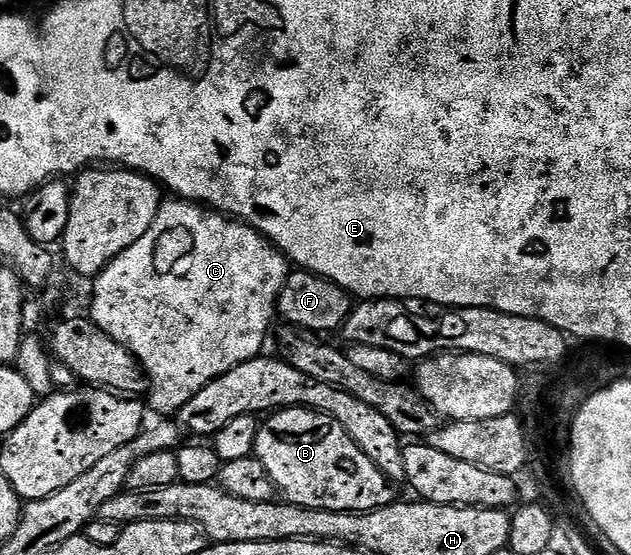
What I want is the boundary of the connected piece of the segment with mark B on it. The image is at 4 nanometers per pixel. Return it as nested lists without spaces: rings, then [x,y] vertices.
[[[285,406],[274,411],[262,423],[257,435],[257,460],[263,462],[269,477],[273,479],[280,495],[290,504],[304,508],[322,508],[332,512],[372,512],[374,508],[386,508],[394,503],[391,482],[377,468],[363,450],[343,430],[338,420],[332,420],[308,406]]]

